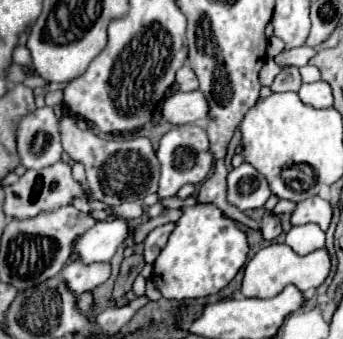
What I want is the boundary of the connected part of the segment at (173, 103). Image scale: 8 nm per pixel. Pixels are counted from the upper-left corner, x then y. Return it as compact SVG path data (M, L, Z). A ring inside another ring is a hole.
M200 91L174 93L162 101L162 117L172 125L186 125L206 119L208 103Z

